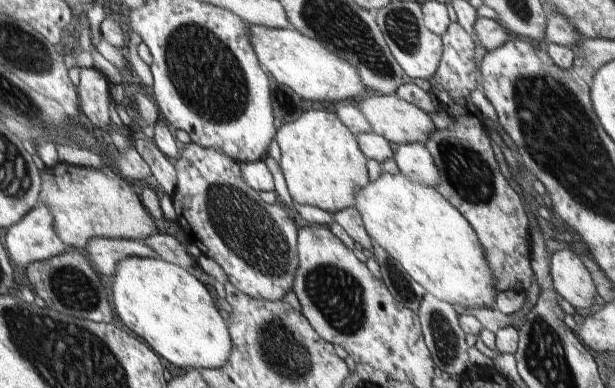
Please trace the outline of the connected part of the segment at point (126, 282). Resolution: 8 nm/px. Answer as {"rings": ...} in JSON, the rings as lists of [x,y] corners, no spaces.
{"rings":[[[131,257],[119,262],[112,282],[112,306],[115,306],[119,320],[123,321],[135,334],[141,335],[163,358],[177,368],[221,369],[232,356],[232,336],[225,320],[221,318],[209,288],[205,288],[186,268],[161,258]]]}

